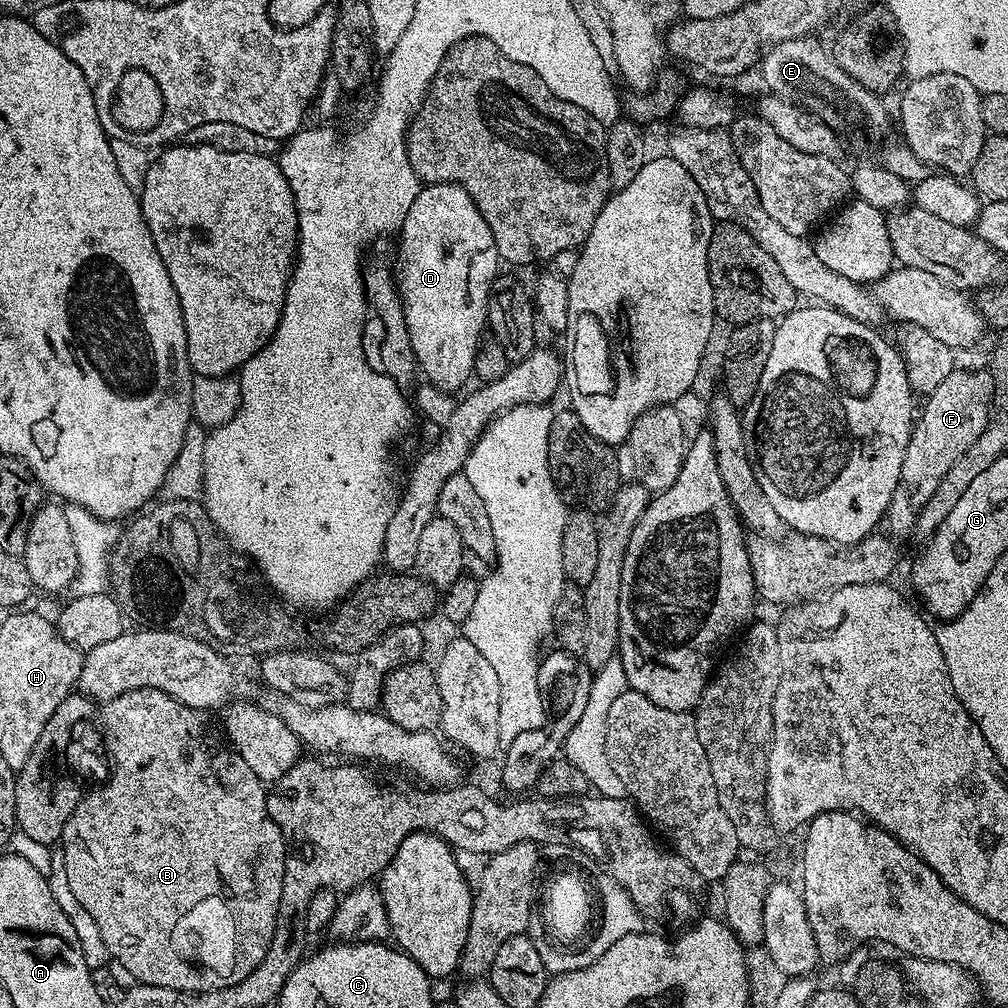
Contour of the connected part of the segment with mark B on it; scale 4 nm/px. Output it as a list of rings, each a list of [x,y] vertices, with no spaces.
[[[157,688],[130,690],[126,694],[118,694],[118,698],[103,701],[98,712],[98,723],[102,729],[103,743],[116,759],[116,769],[113,770],[112,777],[110,772],[101,788],[96,788],[93,792],[85,791],[74,814],[70,814],[58,841],[58,848],[66,866],[66,879],[70,882],[70,891],[74,898],[78,898],[78,903],[89,912],[90,918],[94,918],[94,923],[98,925],[98,934],[102,934],[102,942],[106,942],[108,947],[109,957],[122,962],[141,984],[168,987],[178,992],[193,994],[213,991],[214,986],[242,982],[260,965],[262,958],[266,958],[266,950],[276,929],[286,859],[284,832],[268,813],[266,784],[246,766],[236,749],[226,743],[218,728],[216,733],[216,728],[208,716],[211,715],[205,709],[186,706]]]

